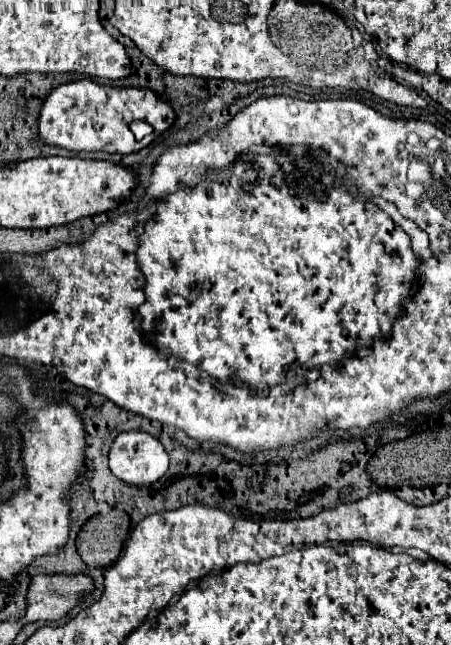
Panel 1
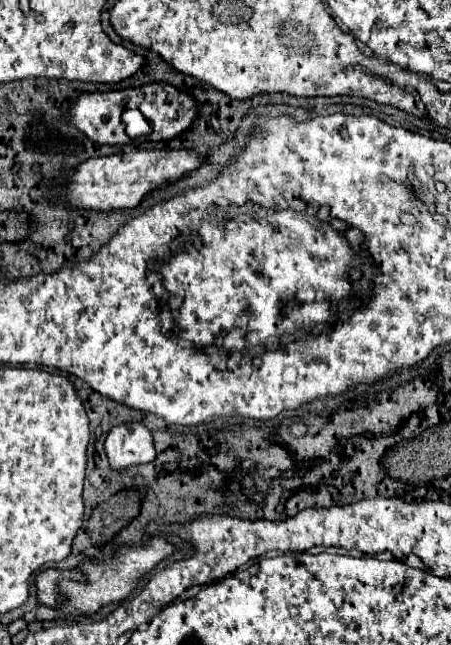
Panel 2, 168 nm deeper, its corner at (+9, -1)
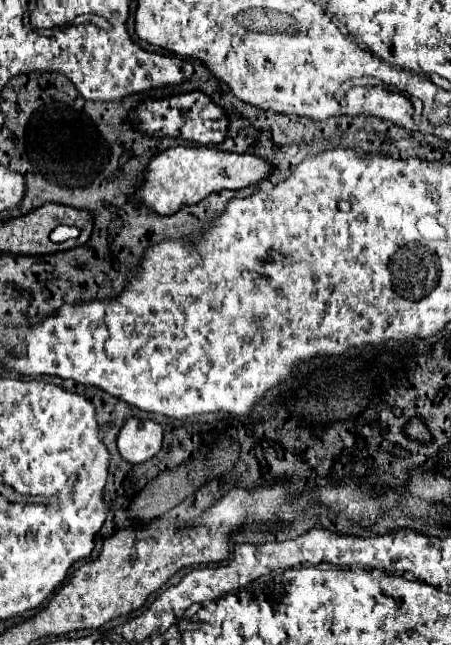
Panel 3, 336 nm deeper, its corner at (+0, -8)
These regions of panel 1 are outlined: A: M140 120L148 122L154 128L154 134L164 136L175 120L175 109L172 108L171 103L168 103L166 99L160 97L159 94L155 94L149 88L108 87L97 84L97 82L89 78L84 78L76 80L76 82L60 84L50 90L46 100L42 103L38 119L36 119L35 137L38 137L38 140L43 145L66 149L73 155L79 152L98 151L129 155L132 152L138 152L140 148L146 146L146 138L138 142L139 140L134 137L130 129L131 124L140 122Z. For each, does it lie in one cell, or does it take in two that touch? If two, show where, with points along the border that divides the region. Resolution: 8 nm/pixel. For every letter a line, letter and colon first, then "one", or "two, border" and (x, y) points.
A: one

